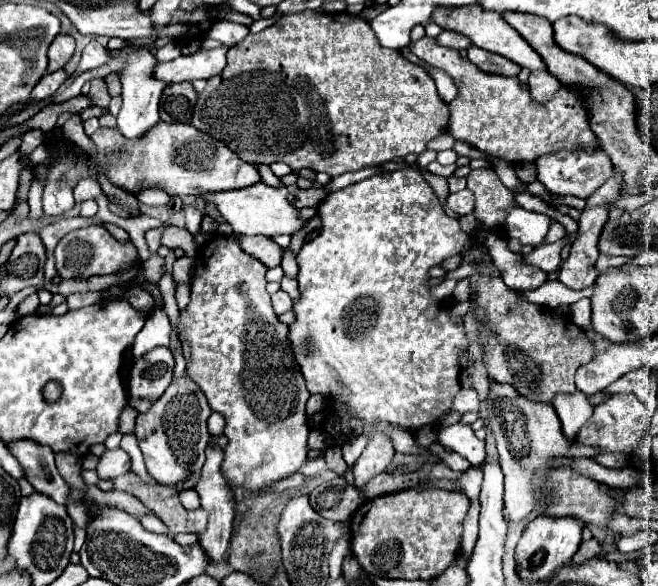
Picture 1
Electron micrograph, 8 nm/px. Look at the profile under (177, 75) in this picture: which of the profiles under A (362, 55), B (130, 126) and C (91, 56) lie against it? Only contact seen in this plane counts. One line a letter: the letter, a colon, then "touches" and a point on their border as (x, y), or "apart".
A: touches (224, 66)
B: touches (157, 77)
C: apart

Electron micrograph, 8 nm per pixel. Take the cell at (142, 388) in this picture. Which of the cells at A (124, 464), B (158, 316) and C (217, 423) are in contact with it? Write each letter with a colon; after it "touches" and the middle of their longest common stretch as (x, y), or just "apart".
A: apart
B: touches (153, 349)
C: apart

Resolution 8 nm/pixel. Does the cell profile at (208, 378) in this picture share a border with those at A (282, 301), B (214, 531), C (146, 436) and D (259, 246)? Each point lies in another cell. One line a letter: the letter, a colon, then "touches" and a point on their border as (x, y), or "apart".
A: touches (272, 305)
B: touches (222, 470)
C: touches (201, 390)
D: touches (252, 254)

